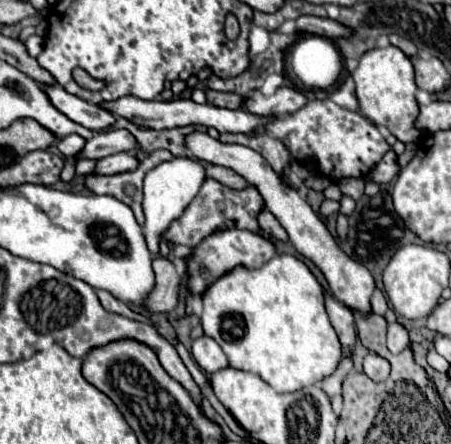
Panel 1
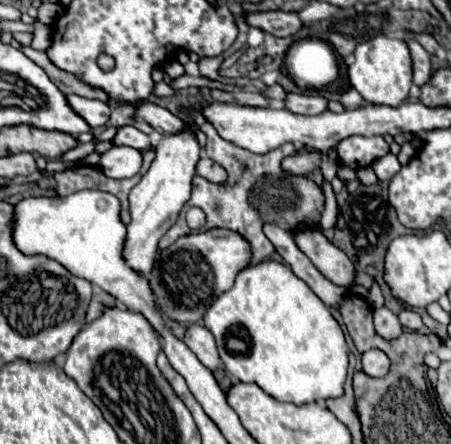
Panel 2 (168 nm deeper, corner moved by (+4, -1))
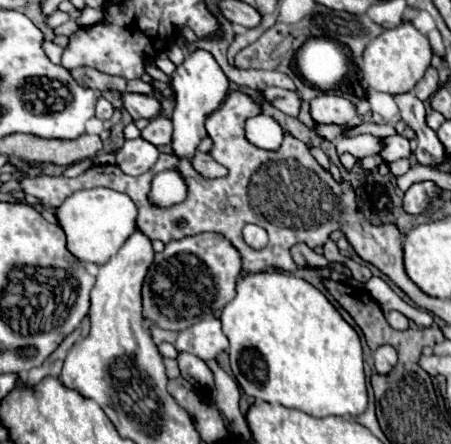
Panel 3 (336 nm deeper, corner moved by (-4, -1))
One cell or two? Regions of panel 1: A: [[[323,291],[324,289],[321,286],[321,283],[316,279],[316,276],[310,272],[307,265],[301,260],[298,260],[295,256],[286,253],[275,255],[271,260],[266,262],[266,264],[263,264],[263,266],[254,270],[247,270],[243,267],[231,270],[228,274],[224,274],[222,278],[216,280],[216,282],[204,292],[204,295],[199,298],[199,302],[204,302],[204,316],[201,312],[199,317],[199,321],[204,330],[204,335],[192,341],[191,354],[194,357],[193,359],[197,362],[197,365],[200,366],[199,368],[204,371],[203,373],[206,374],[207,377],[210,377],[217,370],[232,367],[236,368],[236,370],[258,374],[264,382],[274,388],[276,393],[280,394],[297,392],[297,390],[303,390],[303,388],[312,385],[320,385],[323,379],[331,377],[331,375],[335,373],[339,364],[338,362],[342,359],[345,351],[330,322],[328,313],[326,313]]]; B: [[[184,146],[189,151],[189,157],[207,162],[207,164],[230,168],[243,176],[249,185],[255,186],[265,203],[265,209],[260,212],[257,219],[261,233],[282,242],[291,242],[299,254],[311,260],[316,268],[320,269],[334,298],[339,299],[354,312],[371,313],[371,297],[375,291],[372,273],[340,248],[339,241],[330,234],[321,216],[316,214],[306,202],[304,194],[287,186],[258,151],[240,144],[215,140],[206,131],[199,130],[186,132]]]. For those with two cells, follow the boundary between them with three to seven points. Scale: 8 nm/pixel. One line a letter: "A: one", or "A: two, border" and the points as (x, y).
A: two, border (204, 334), (209, 335), (218, 344), (229, 366)
B: two, border (265, 209), (276, 218), (286, 232), (289, 241)

